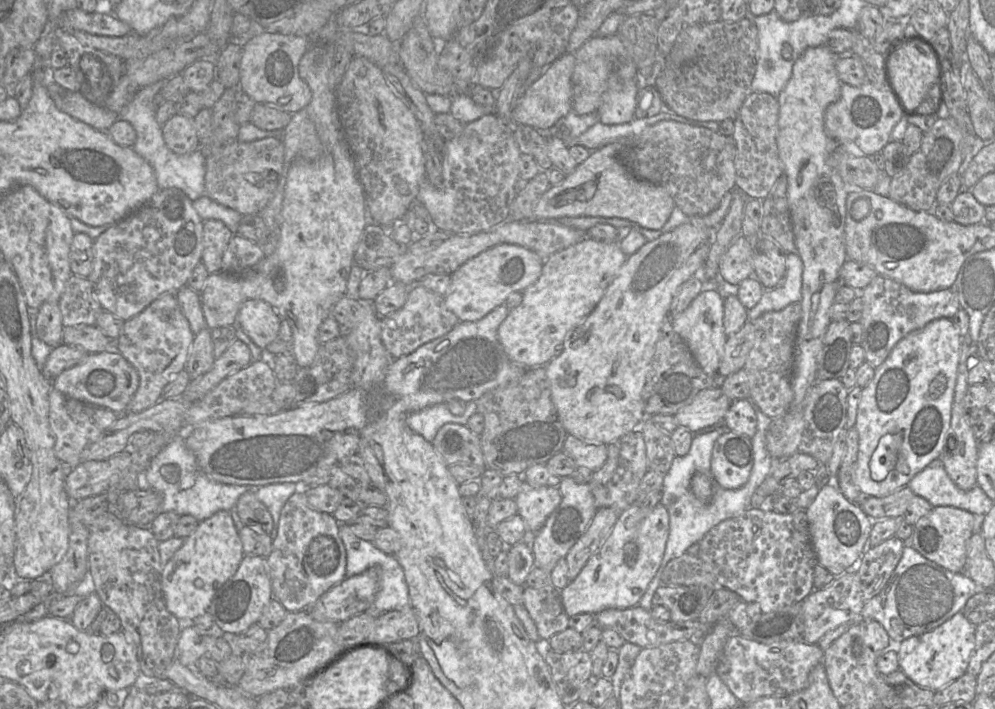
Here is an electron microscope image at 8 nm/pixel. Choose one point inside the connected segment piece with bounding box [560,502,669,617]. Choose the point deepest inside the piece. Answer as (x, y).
(607, 581)

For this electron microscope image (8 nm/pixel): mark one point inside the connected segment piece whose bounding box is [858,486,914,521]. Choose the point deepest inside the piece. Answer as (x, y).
(895, 504)

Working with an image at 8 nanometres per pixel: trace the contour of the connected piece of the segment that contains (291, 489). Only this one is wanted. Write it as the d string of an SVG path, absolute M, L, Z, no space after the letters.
M291 482L263 485L255 490L256 497L266 506L272 516L273 528L269 534L272 540L278 534L278 524L282 508L295 492L297 492L297 485Z

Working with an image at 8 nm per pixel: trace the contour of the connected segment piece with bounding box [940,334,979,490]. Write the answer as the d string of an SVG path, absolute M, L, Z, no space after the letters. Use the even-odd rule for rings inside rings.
M964 334L963 336L961 336L960 359L958 364L956 387L951 411L951 424L948 432L947 443L940 457L949 478L958 488L962 490L969 490L977 484L976 463L978 459L979 446L964 408L964 397L969 387L967 360L971 356L970 347L972 343L973 341L969 334Z

